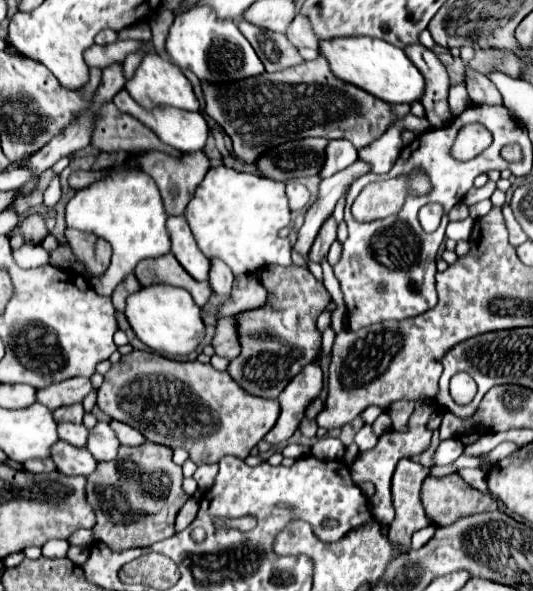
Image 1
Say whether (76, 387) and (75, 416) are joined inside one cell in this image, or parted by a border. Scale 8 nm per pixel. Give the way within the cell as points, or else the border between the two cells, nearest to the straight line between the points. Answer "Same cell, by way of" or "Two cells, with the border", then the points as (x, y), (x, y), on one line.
Two cells, with the border (52, 411), (57, 410), (57, 408), (60, 408), (61, 406), (68, 406), (76, 403), (81, 403)

